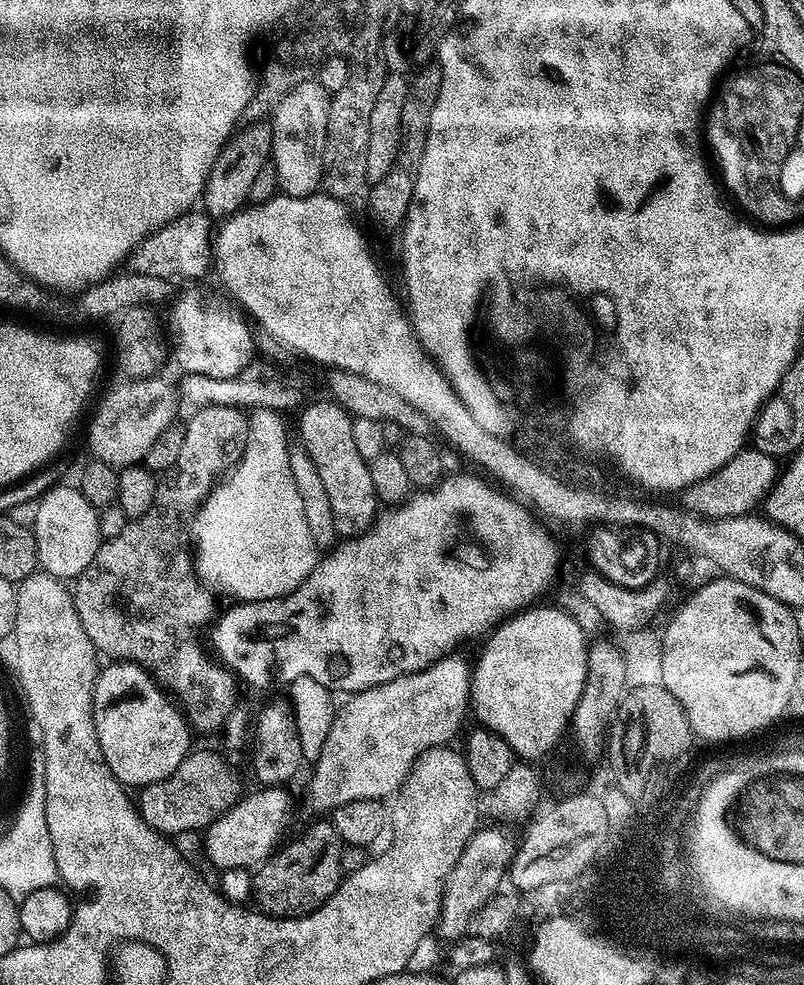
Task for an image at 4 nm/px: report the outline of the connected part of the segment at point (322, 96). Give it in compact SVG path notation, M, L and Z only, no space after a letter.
M313 78L294 86L278 102L275 112L270 117L272 126L272 158L271 163L278 170L279 191L285 196L311 196L321 187L323 178L323 143L326 142L327 112L330 93L325 90L319 79Z

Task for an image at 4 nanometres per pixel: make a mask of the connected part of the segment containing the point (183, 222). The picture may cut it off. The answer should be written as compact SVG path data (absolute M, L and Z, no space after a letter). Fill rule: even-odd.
M189 210L177 219L170 221L158 231L145 238L126 262L127 269L134 273L154 276L173 281L182 278L184 282L194 282L212 266L212 225L211 219L201 211Z

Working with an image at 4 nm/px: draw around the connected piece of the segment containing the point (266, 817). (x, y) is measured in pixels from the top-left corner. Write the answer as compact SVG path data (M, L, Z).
M283 787L255 789L249 796L241 795L226 814L222 814L203 833L204 852L217 870L230 868L255 869L277 851L288 815L292 812L292 800Z

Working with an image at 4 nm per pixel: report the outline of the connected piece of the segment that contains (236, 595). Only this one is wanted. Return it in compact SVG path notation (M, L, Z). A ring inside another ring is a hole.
M257 408L251 413L248 441L242 458L231 475L221 479L204 497L203 504L191 517L192 536L196 539L194 572L200 584L217 597L233 596L233 601L243 602L289 596L317 566L318 549L314 538L310 538L302 497L294 482L284 420L281 413L265 408Z

